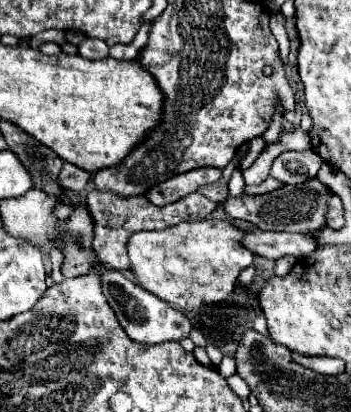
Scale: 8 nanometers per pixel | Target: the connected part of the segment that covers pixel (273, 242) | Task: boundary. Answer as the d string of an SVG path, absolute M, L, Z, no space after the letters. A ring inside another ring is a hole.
M258 227L244 233L242 245L246 245L254 255L260 255L264 259L274 259L274 261L280 259L282 255L294 255L302 259L318 249L312 235L274 233L274 231L262 231Z

